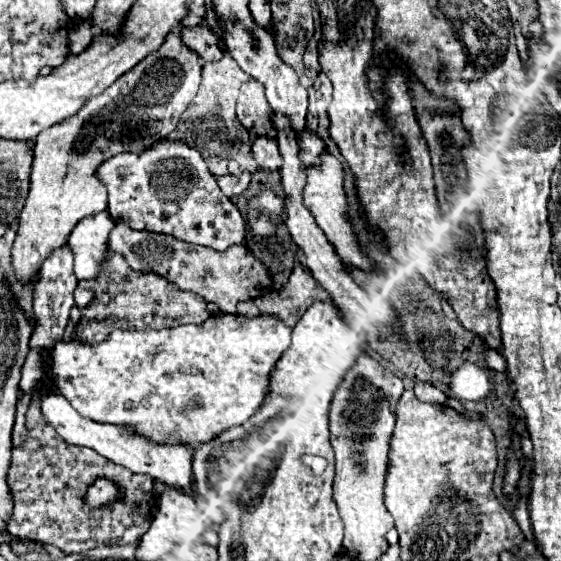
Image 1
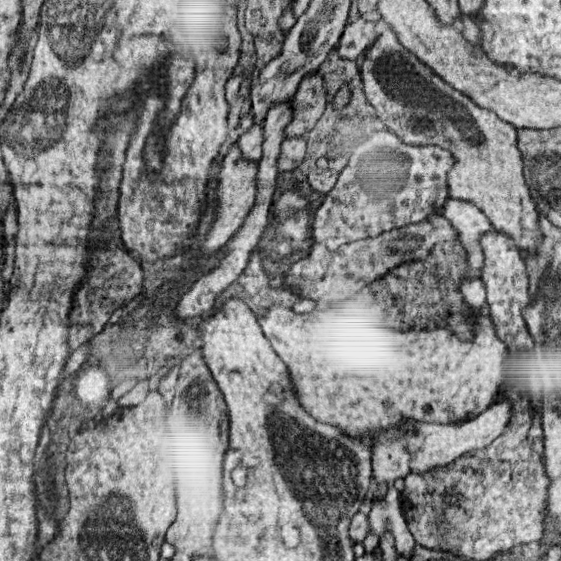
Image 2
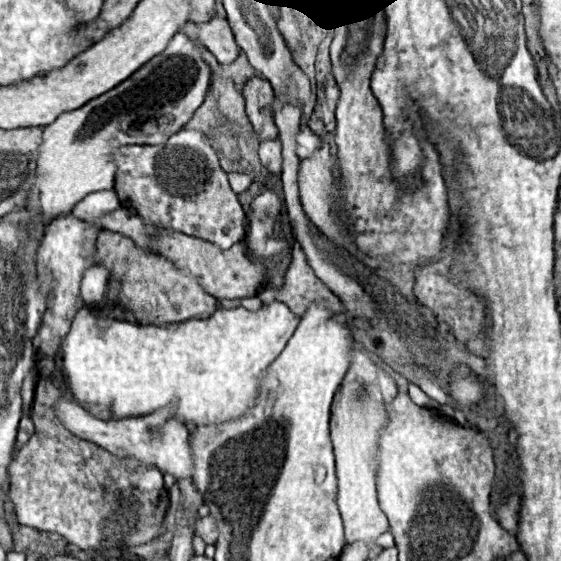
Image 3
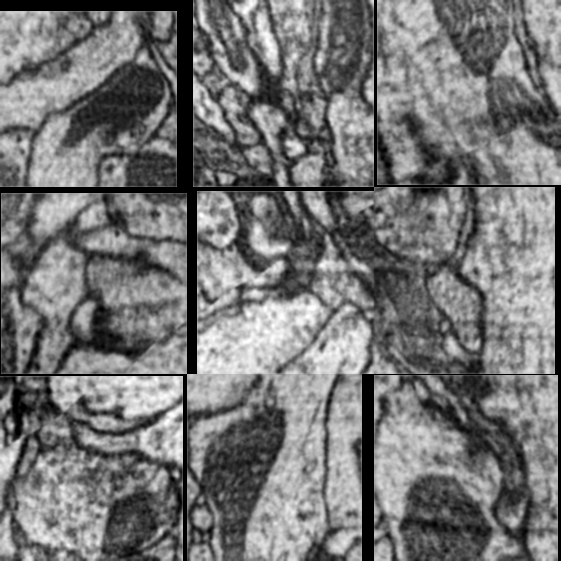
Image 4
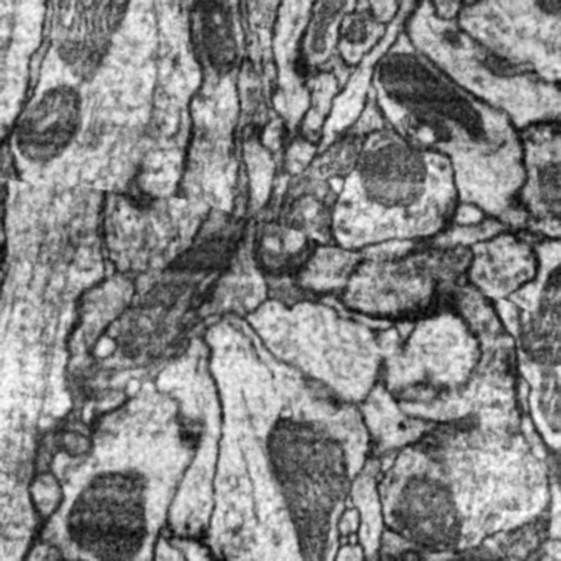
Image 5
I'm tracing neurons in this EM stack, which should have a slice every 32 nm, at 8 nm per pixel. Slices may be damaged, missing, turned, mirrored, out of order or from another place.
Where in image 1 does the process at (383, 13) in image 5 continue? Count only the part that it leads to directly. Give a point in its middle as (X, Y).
(196, 5)

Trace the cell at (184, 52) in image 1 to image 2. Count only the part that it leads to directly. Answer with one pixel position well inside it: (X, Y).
(420, 110)

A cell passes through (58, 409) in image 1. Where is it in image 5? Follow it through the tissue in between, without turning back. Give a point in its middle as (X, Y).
(388, 428)

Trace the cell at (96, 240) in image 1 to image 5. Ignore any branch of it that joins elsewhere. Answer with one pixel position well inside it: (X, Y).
(471, 215)

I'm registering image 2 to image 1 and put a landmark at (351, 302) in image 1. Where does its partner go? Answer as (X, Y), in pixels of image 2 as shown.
(205, 292)

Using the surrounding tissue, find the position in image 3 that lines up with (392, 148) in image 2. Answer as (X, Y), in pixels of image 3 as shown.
(173, 148)

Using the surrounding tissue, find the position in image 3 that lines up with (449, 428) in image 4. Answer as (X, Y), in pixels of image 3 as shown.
(447, 429)

